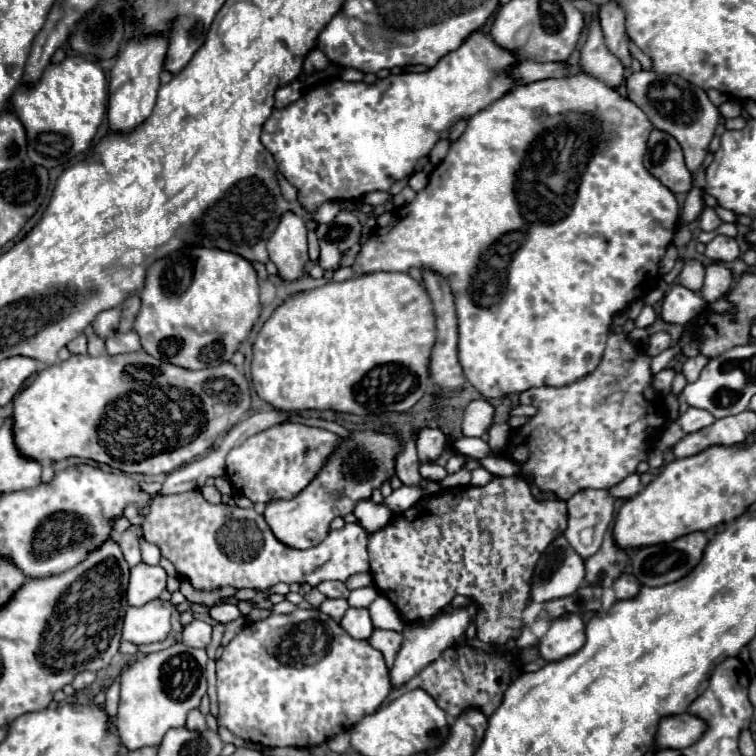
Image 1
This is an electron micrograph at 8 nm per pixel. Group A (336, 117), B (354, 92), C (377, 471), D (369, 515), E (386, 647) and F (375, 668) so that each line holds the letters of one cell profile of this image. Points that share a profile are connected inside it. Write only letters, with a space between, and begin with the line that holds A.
A B
C
D
E
F

